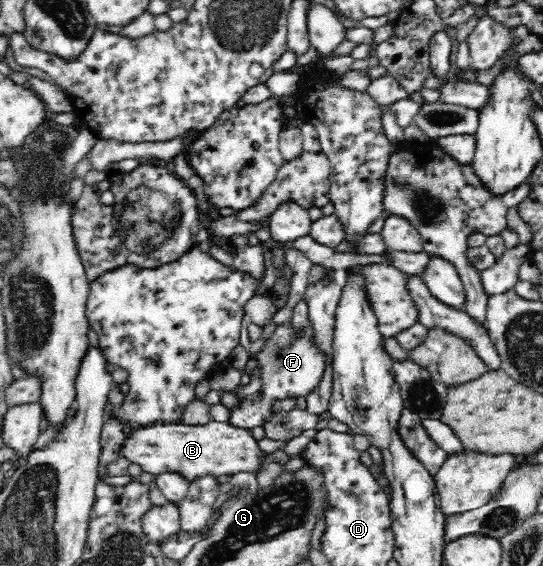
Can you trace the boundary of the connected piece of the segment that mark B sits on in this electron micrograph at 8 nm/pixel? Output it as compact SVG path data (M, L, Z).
M155 421L147 424L136 424L131 428L130 433L123 435L116 451L118 451L120 458L126 459L130 464L140 465L143 472L154 475L165 471L176 471L191 481L192 478L207 473L233 475L240 471L255 472L255 467L258 466L258 461L263 454L248 429L236 427L229 423L210 421L206 425L190 425L180 421Z

